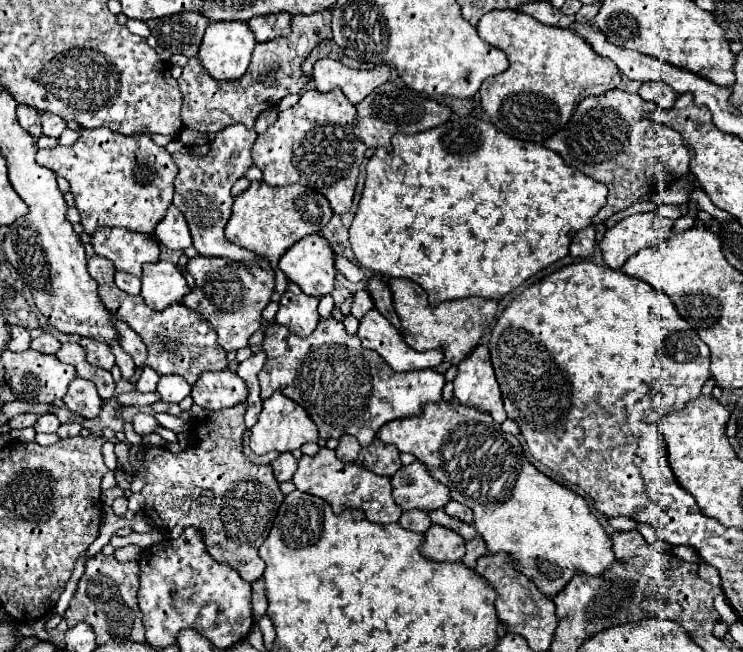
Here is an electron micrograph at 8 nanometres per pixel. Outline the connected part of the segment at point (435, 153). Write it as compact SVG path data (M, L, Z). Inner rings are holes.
M453 116L445 126L419 132L419 134L397 134L391 140L393 150L387 152L385 148L379 148L375 156L367 162L367 178L365 178L365 188L363 196L359 200L359 208L355 214L355 220L349 228L349 240L355 252L355 258L361 266L379 272L381 276L389 278L409 278L417 282L429 296L429 304L437 306L445 300L457 300L457 298L467 298L467 296L479 296L479 298L489 298L489 300L499 300L507 292L515 290L521 286L529 276L537 274L545 266L557 262L559 258L569 254L569 244L575 236L575 232L583 230L585 226L591 224L593 214L597 214L607 198L607 188L601 182L595 182L593 178L585 176L583 172L577 172L575 168L569 168L561 156L541 144L525 144L517 138L505 136L503 132L497 132L491 122L483 122L475 116Z

